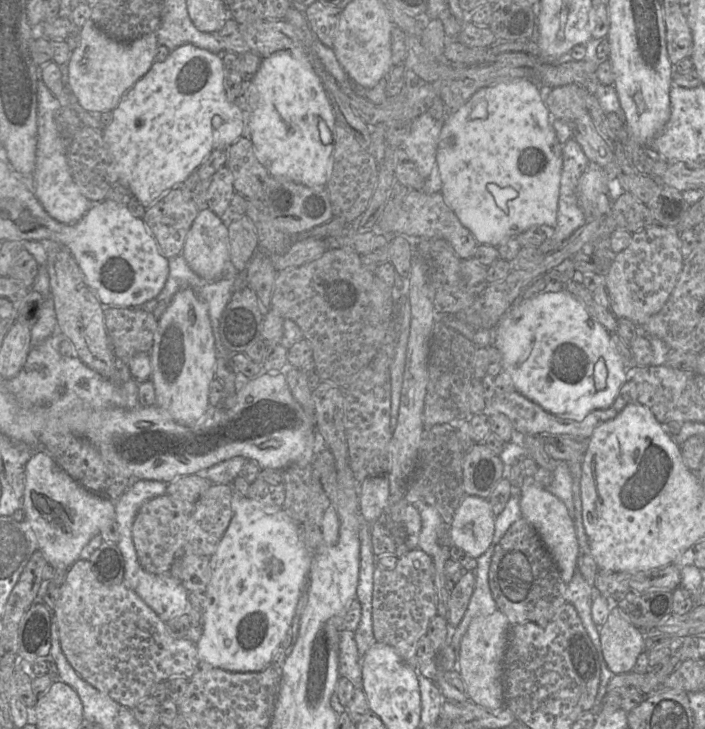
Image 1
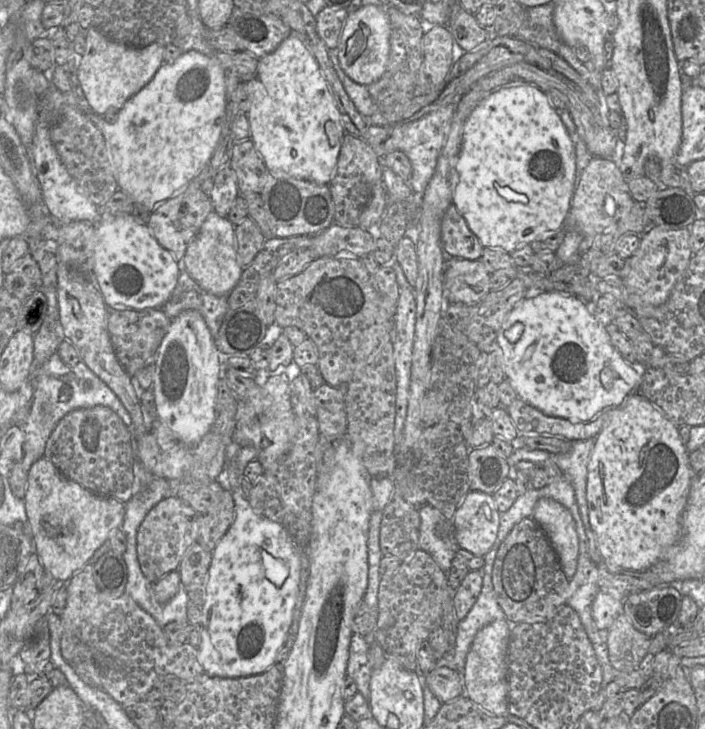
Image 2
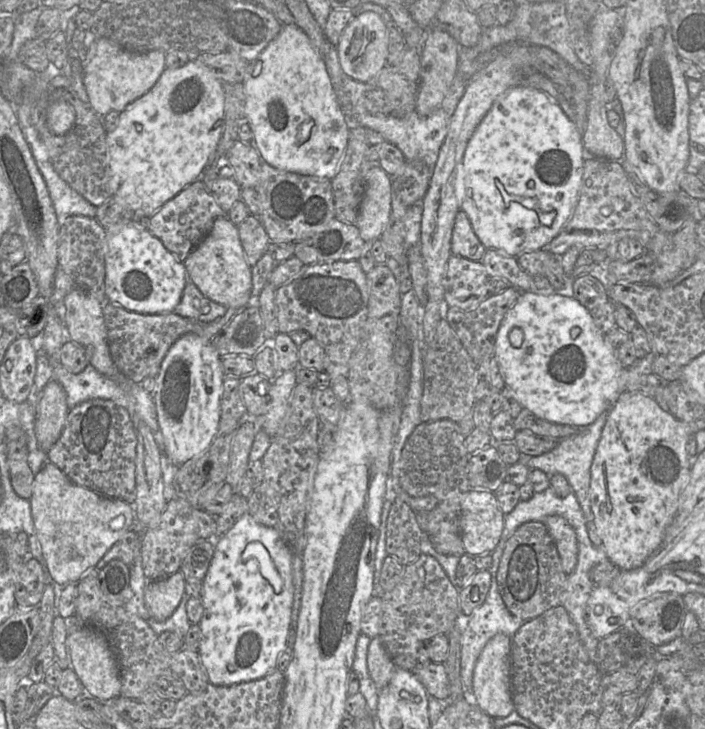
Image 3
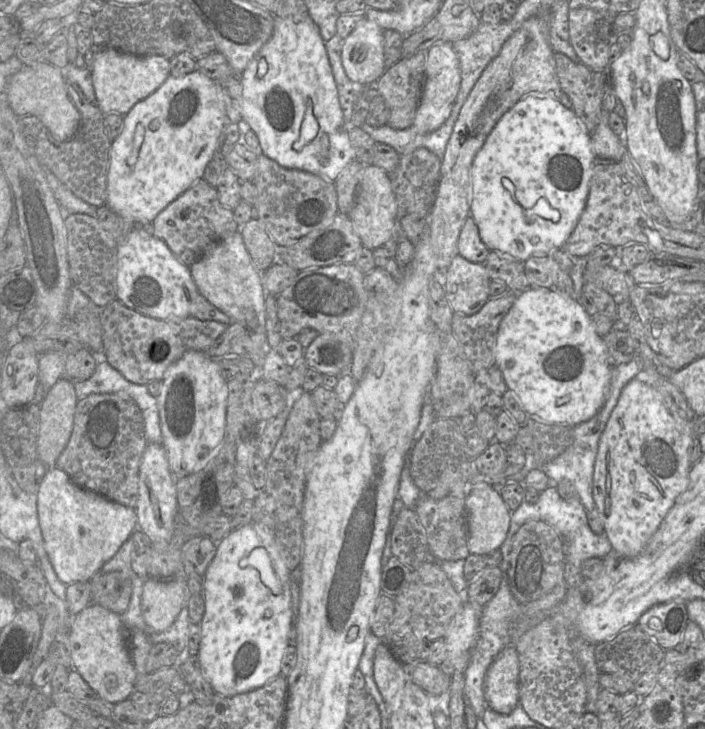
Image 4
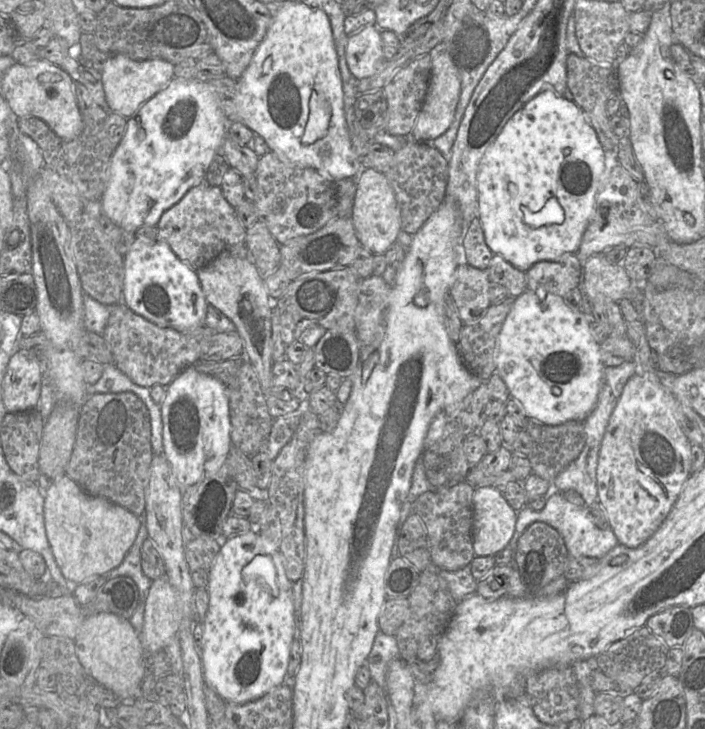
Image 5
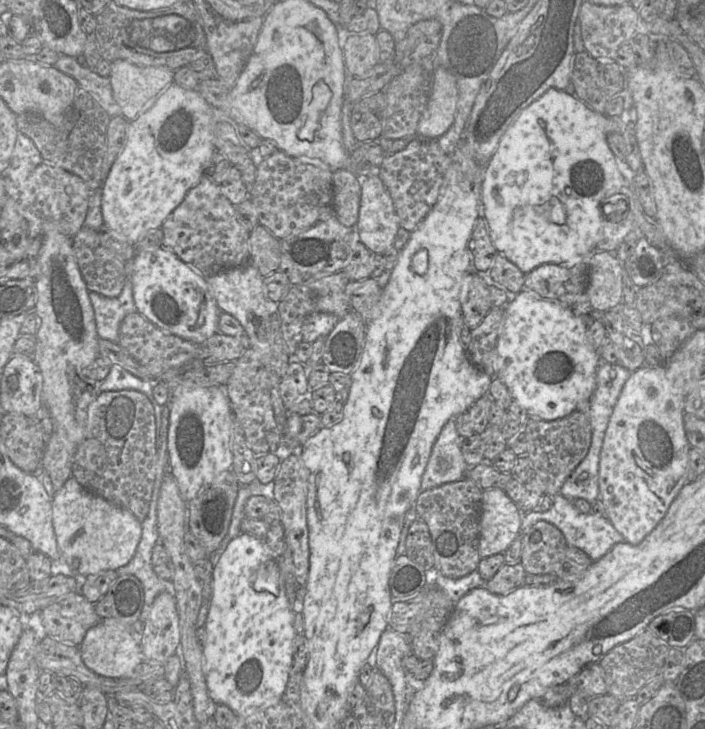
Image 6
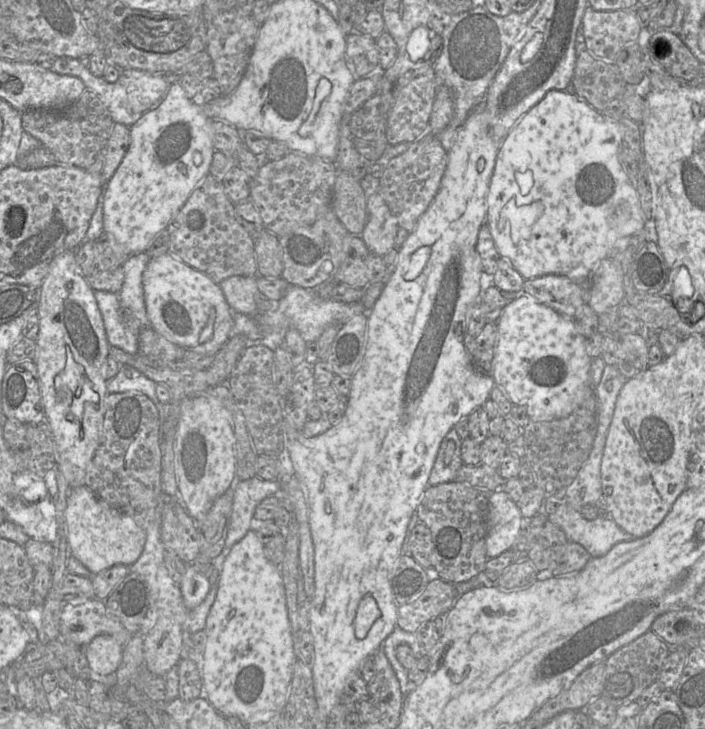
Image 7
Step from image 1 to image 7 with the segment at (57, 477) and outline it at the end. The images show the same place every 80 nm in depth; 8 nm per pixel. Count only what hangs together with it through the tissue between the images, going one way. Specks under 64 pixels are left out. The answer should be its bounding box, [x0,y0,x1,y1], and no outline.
[64,486,145,575]

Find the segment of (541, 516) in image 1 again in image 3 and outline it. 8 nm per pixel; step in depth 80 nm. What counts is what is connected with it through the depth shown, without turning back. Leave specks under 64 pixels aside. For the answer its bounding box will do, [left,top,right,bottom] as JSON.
[544,515,578,575]

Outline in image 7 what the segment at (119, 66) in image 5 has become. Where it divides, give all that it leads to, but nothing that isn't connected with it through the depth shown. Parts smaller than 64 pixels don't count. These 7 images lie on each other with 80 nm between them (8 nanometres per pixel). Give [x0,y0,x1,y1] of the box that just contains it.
[118,69,170,114]

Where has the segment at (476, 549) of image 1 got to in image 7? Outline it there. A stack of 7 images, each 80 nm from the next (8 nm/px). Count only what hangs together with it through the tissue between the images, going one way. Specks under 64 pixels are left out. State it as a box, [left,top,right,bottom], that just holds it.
[486,490,528,559]

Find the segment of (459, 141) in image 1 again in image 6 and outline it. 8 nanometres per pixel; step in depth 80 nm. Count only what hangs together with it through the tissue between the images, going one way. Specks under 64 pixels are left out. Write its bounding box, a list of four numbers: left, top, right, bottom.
[481,88,628,275]

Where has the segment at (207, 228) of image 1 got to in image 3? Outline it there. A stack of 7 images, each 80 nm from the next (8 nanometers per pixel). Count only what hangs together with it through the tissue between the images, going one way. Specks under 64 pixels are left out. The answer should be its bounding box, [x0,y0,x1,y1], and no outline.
[184,216,252,309]

